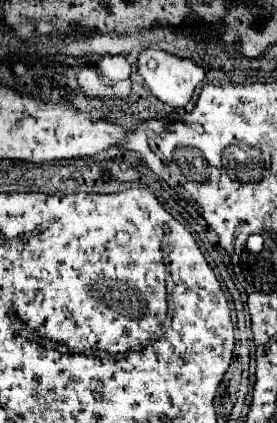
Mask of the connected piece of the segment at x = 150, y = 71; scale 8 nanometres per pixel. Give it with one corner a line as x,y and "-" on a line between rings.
159,49
141,51
139,61
137,61
137,69
139,69
139,75
143,77
145,85
151,89
151,93
159,101
163,101
171,107
185,107
189,103
193,91
197,89
197,85
201,85
205,81
205,71
199,65
195,65
189,59
181,59
181,57
169,55

